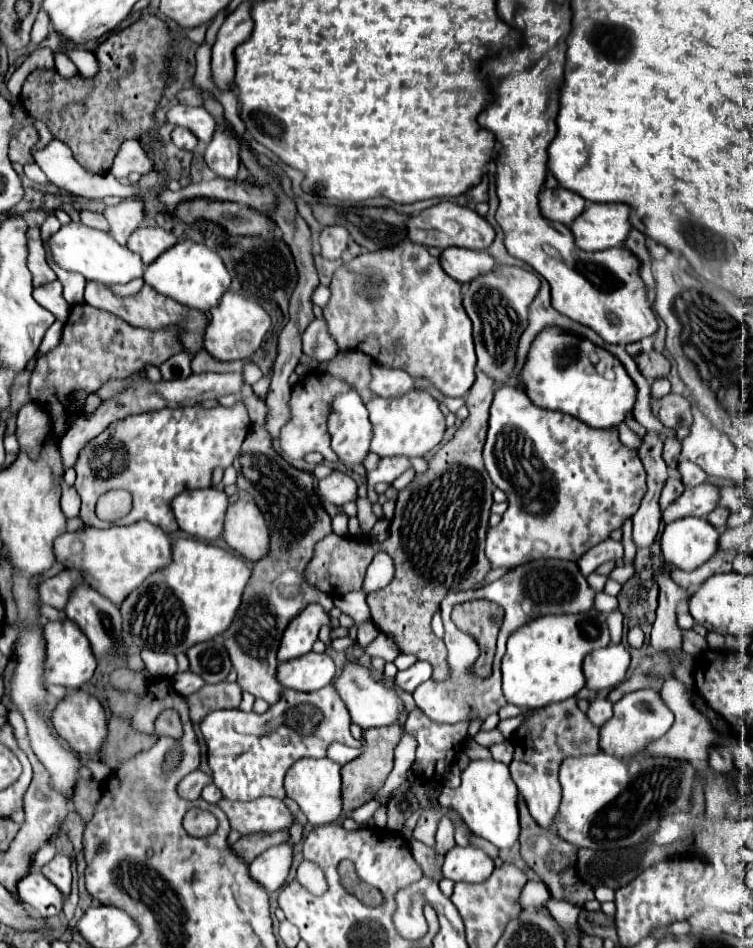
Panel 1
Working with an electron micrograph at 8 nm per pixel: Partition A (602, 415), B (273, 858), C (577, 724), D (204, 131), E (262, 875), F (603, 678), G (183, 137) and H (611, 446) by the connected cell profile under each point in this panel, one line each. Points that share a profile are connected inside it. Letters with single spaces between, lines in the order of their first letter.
A
B E
C
D
F
G
H

